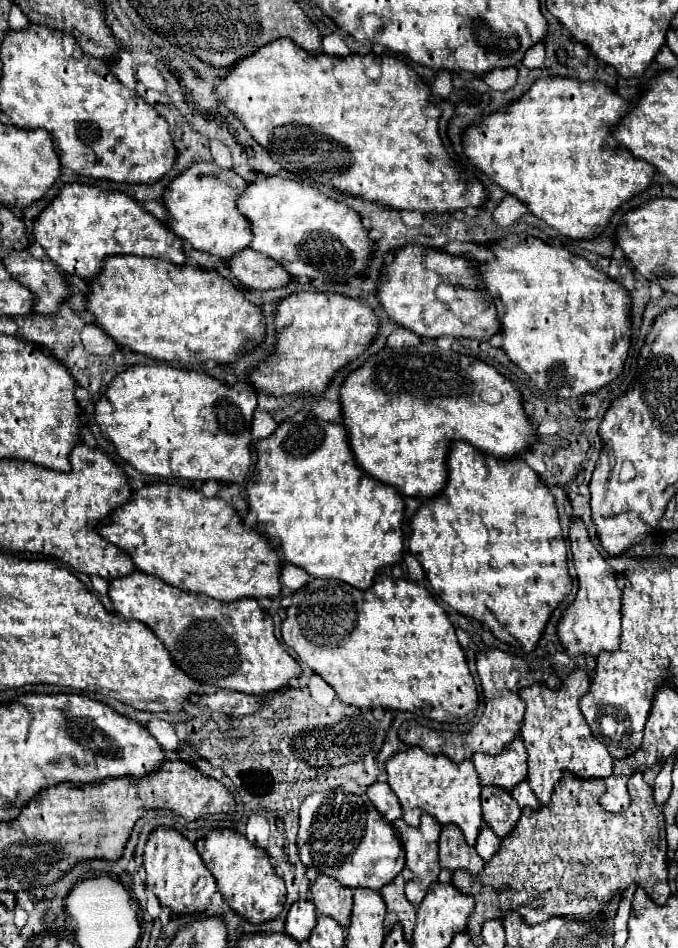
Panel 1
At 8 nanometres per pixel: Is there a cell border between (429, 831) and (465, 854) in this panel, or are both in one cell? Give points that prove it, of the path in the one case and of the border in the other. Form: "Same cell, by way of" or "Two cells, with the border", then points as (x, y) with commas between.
Two cells, with the border (441, 826), (441, 832), (438, 842), (438, 858), (440, 866), (442, 868)

